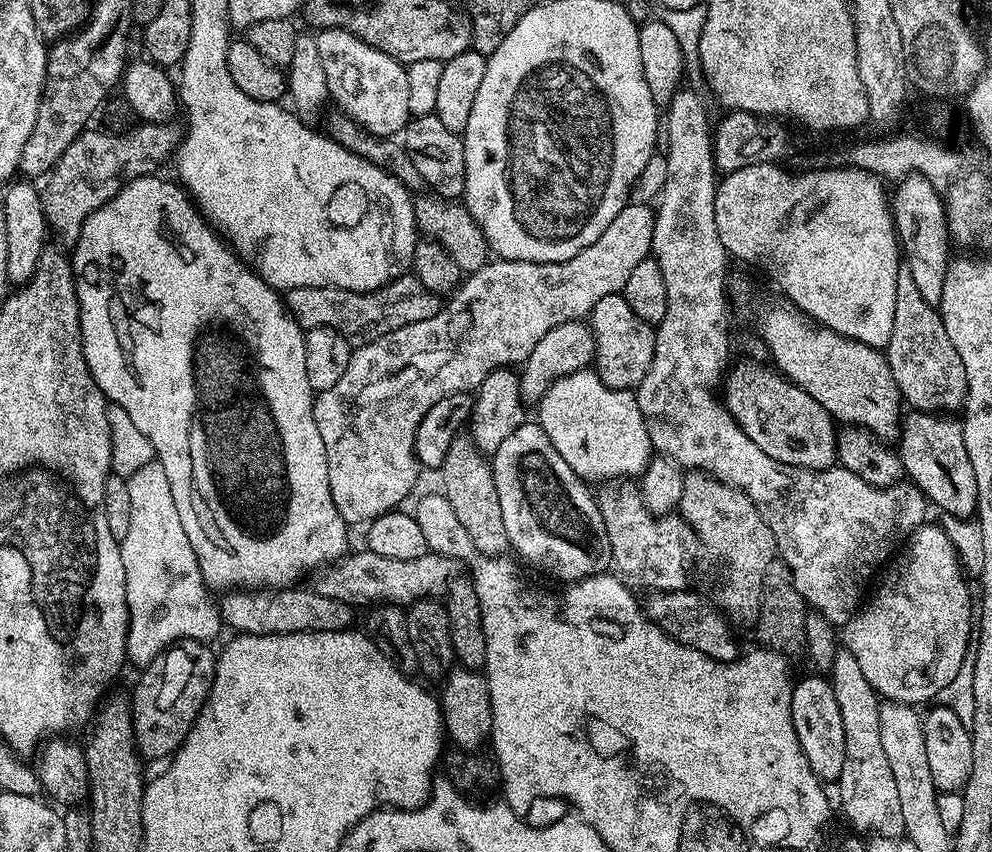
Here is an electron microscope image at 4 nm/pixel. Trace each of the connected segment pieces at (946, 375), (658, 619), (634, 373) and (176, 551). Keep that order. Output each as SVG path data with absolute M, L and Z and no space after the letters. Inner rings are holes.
M907 274L901 275L898 282L894 330L886 355L894 382L898 382L903 403L909 409L937 414L956 414L963 409L964 399L968 397L966 366L962 366L962 358L958 358L958 350L950 342L950 334L946 334L939 311L922 298L914 278Z
M689 590L678 592L654 592L646 600L646 611L648 616L668 636L673 636L682 646L690 646L702 654L706 654L715 660L735 661L736 636L733 625L729 624L727 618L719 608L713 606L707 599L695 596Z
M619 292L606 294L606 298L599 300L592 311L590 323L596 339L594 370L602 382L618 390L636 389L642 378L646 378L646 370L650 370L650 362L654 360L655 327L642 322L642 318L630 310L630 302L626 302Z
M151 462L127 477L130 490L130 527L126 529L126 538L118 541L122 554L122 566L126 570L126 602L128 603L128 654L127 659L139 666L146 666L154 658L158 658L167 648L185 638L209 638L216 636L222 629L220 609L215 603L208 601L210 589L204 583L202 570L198 566L198 558L194 554L194 546L190 546L190 538L186 538L186 529L182 526L182 518L178 518L178 506L174 506L174 494L170 494L170 482L166 479L166 470L162 470L159 462Z

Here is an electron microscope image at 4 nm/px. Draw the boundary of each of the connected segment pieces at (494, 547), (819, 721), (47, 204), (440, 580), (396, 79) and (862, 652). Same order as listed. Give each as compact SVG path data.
M461 434L454 438L454 442L450 442L450 450L446 450L446 462L438 469L438 476L444 483L442 494L450 502L466 534L470 534L470 542L474 542L484 556L505 555L510 545L502 519L502 505L498 503L498 486L494 486L489 457L478 450L471 435Z
M820 674L811 675L793 683L790 714L802 754L806 754L806 762L810 762L810 770L814 770L822 782L836 782L842 774L842 766L846 766L846 730L842 730L842 710L838 710L831 679Z
M140 122L123 134L116 134L120 136L111 136L112 132L108 130L92 131L81 132L70 146L66 146L66 154L58 158L46 177L49 184L42 188L44 218L49 229L60 235L61 245L75 245L86 218L103 204L110 203L125 181L136 182L151 177L148 175L155 168L162 167L167 160L169 163L182 139L181 129L176 129L172 122Z
M367 550L349 551L340 559L314 573L315 591L327 598L338 599L351 606L358 604L398 604L407 606L415 600L426 600L447 593L448 581L457 575L458 564L451 556L429 554L422 558L403 560L402 558L382 558L382 554L374 554Z
M321 28L314 38L322 58L322 71L326 73L328 95L334 104L336 100L335 107L376 136L395 137L403 133L412 116L407 67L341 28Z
M925 522L914 529L879 580L876 593L873 596L871 593L861 603L852 621L843 629L843 647L854 654L862 674L866 674L866 682L874 686L877 696L899 704L927 705L939 697L950 678L958 674L962 662L969 659L970 645L974 640L974 596L972 600L968 593L956 548L938 525Z

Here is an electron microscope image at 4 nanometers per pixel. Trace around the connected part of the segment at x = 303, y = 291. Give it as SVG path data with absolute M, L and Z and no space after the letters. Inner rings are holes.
M414 274L399 276L397 280L391 280L373 292L341 288L289 288L283 293L282 299L285 308L301 328L333 328L352 342L377 340L379 336L402 330L402 326L410 326L414 322L422 322L422 318L438 314L442 307L441 297L426 290L426 286L422 286Z

